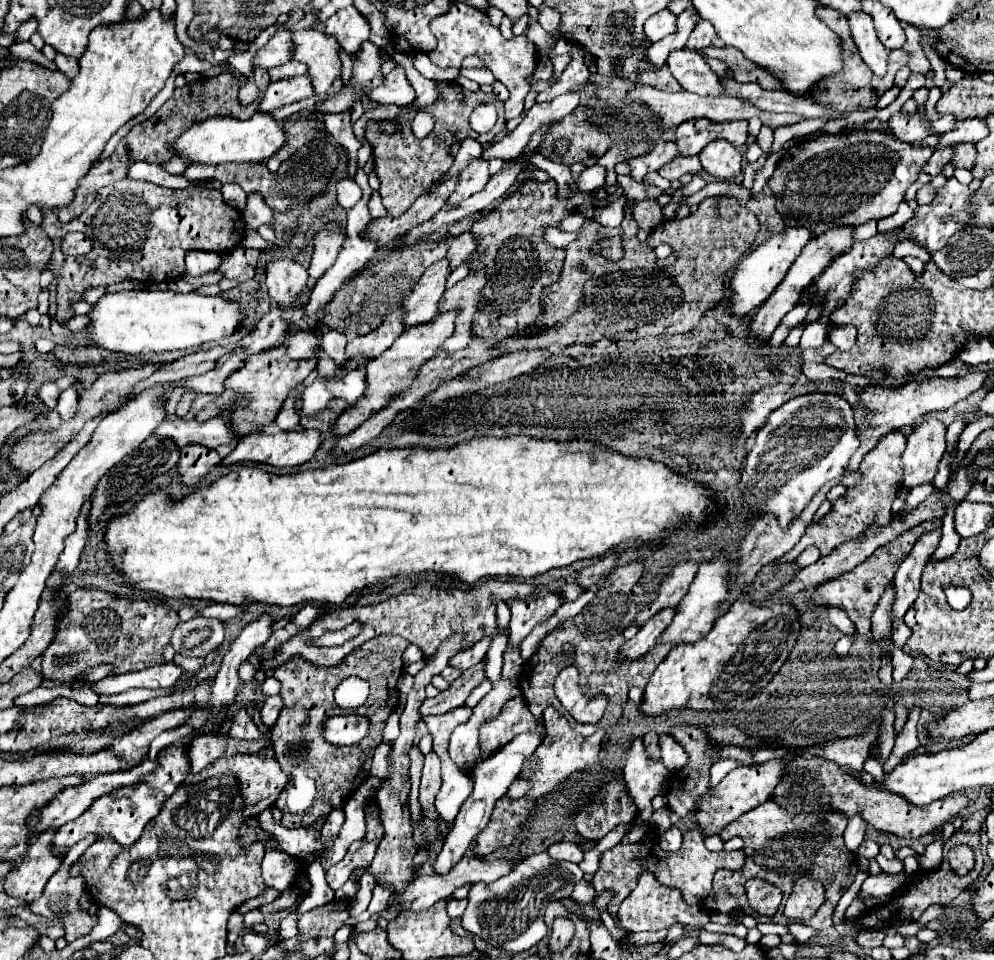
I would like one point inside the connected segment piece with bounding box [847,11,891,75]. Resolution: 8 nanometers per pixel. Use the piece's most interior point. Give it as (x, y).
(873, 52)

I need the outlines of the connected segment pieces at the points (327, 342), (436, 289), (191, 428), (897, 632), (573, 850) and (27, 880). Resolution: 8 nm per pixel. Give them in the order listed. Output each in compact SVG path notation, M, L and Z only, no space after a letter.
M327 331L323 337L321 337L321 347L327 351L327 355L333 357L333 361L337 365L343 365L345 363L345 345L347 345L347 337L345 333L341 331Z
M447 257L435 261L431 267L427 267L427 271L419 279L419 283L413 287L411 295L403 301L403 307L407 309L405 325L411 327L411 325L419 325L419 323L429 323L429 321L433 321L433 317L439 315L439 299L445 293L449 273L451 273L451 269L449 269Z
M171 413L155 431L155 435L173 439L177 447L199 443L209 449L217 449L229 443L237 445L237 441L241 439L229 433L229 417L225 415L217 415L207 421L197 421L197 419L179 419L175 413Z
M899 622L894 626L893 644L896 648L902 648L909 637L911 636L911 629L904 623Z
M555 843L549 847L549 857L553 857L553 861L571 861L571 863L579 863L583 859L583 849L577 843Z
M39 833L23 863L5 877L5 891L31 903L41 897L45 881L49 881L61 865L63 857L53 857L53 833Z

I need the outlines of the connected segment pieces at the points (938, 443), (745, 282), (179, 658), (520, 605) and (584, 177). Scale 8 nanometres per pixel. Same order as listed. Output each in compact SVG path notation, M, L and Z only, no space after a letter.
M923 419L911 431L907 437L907 449L901 455L905 487L911 489L933 481L947 447L945 431L947 427L937 419Z
M785 227L781 233L773 235L771 239L767 239L765 243L761 243L755 251L751 251L735 269L733 277L731 277L731 287L733 287L733 307L729 313L733 315L745 315L751 313L755 309L759 309L765 299L775 291L775 287L785 279L785 273L791 269L793 261L801 255L801 249L805 247L805 243L809 243L813 239L813 233L809 233L809 229L801 229L801 227Z
M178 653L175 654L174 661L177 663L177 665L183 667L185 671L189 672L199 670L204 664L204 658L184 657Z
M547 593L539 599L517 599L511 607L511 623L509 623L509 639L507 645L519 647L523 639L539 625L549 621L555 611L563 605L561 593Z
M595 164L594 166L587 167L575 182L581 191L588 193L604 185L606 174L604 167Z

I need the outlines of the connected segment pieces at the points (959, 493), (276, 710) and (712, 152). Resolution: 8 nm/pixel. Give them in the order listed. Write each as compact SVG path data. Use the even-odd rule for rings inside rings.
M961 469L961 471L957 473L957 479L955 479L955 481L953 481L953 479L949 481L949 489L947 489L949 495L951 495L953 499L959 499L959 501L965 499L965 495L967 495L969 489L971 489L971 483L967 481L967 477L965 477L963 473L965 473L965 471Z
M271 695L265 699L263 703L263 709L261 709L261 719L263 719L263 725L273 725L279 717L283 709L283 699L281 695Z
M711 141L699 153L703 169L715 179L731 181L741 173L741 153L729 141Z

